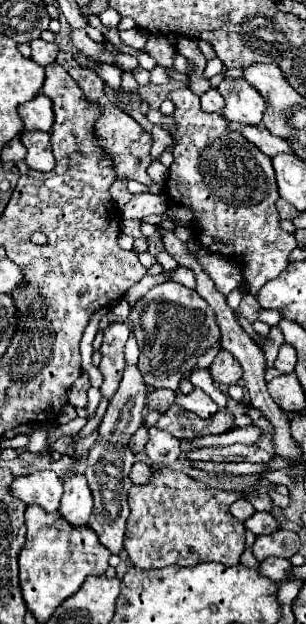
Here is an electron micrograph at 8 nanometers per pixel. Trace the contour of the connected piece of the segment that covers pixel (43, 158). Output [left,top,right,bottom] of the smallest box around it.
[21,131,55,171]

